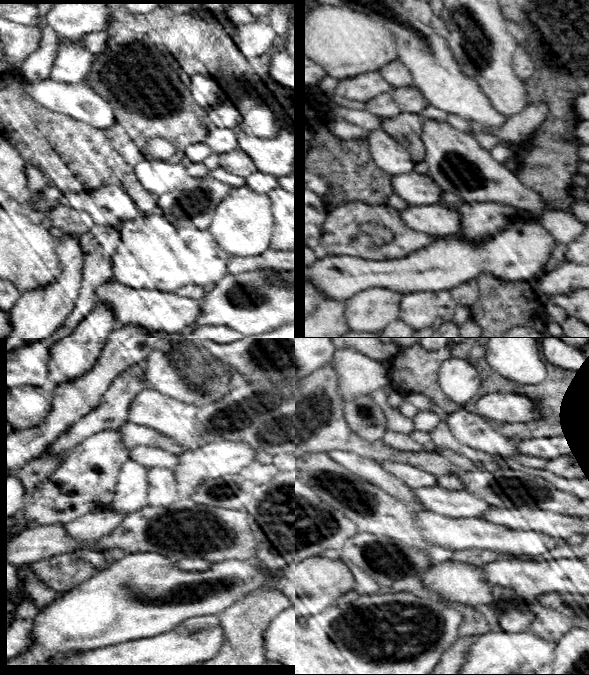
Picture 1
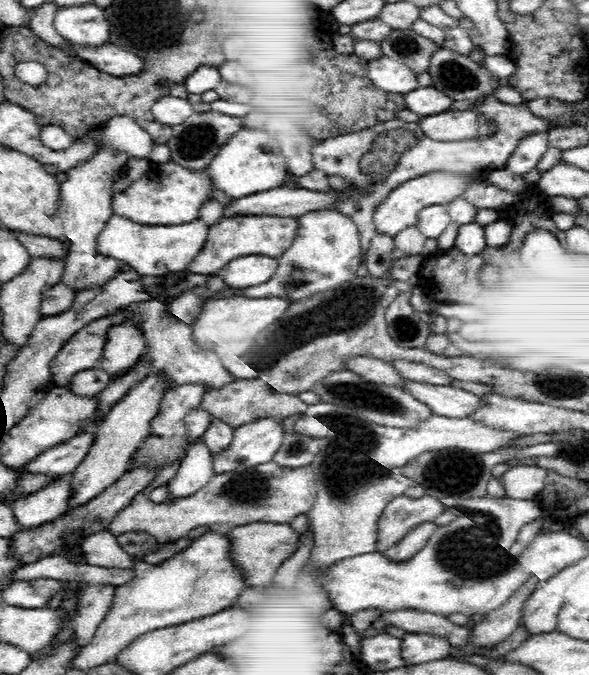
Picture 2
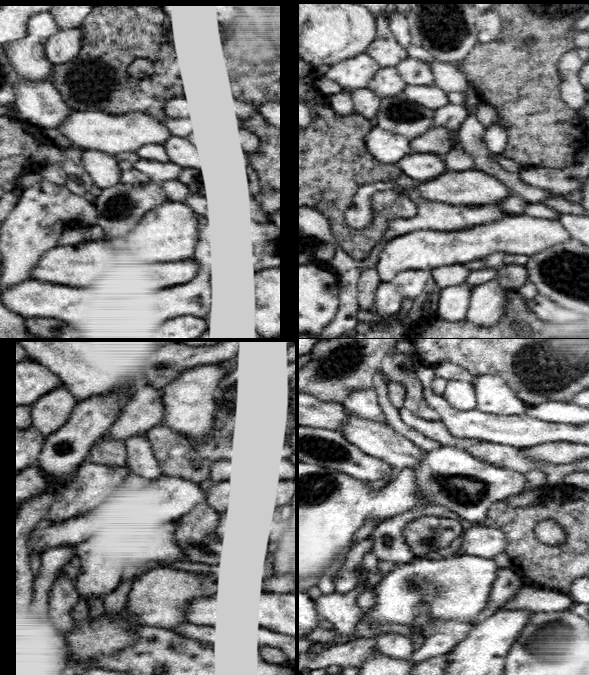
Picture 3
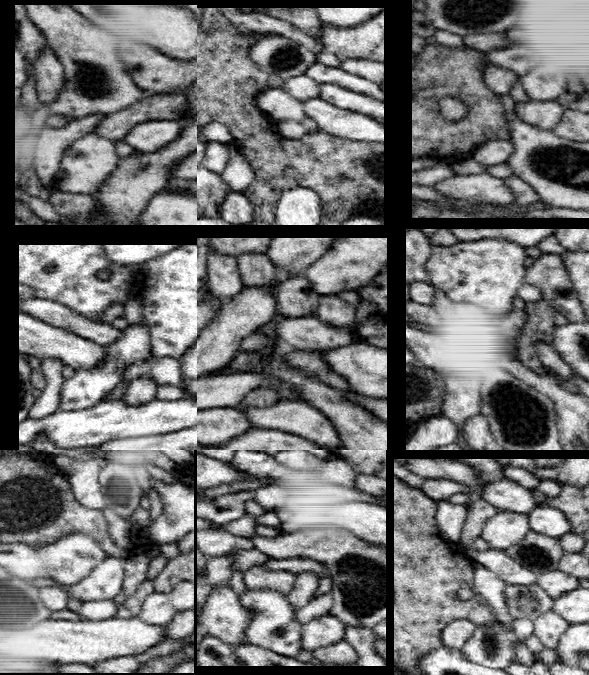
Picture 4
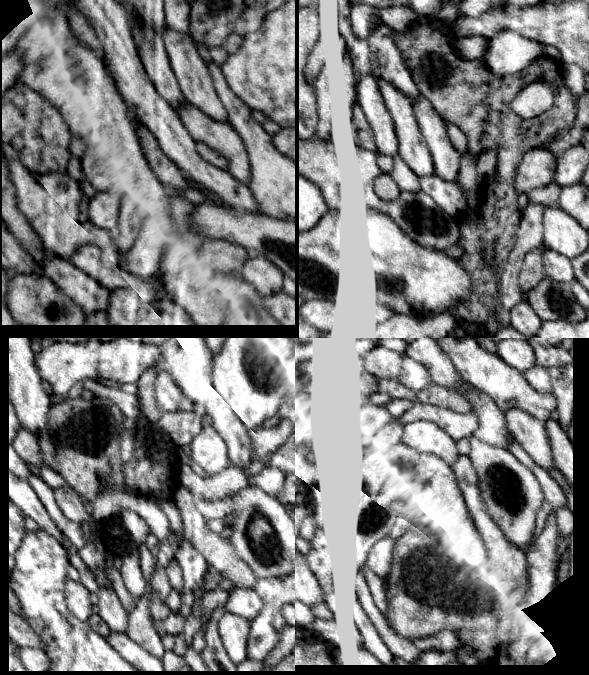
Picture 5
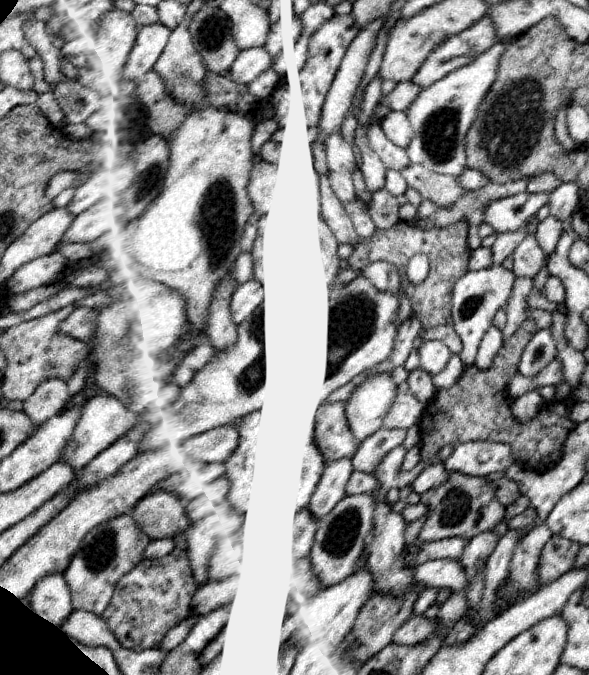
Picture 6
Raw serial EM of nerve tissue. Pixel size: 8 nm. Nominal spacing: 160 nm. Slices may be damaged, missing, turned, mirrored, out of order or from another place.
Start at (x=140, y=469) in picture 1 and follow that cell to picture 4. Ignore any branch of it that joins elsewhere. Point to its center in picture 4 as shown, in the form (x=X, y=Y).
(x=88, y=386)

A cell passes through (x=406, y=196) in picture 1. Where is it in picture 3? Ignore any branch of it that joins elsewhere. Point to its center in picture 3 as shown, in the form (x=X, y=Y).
(x=420, y=167)

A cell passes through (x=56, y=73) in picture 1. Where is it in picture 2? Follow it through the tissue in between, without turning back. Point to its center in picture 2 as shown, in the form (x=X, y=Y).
(x=86, y=25)

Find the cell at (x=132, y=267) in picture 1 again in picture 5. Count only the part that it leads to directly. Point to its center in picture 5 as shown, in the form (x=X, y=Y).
(x=196, y=86)

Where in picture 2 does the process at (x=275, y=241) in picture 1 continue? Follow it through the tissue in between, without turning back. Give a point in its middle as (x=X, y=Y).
(x=297, y=146)

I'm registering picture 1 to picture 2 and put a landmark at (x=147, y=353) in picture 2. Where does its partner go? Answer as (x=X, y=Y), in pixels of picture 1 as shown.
(x=96, y=377)

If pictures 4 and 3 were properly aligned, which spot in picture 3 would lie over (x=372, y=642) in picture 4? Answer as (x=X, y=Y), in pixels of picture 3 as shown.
(x=185, y=486)

